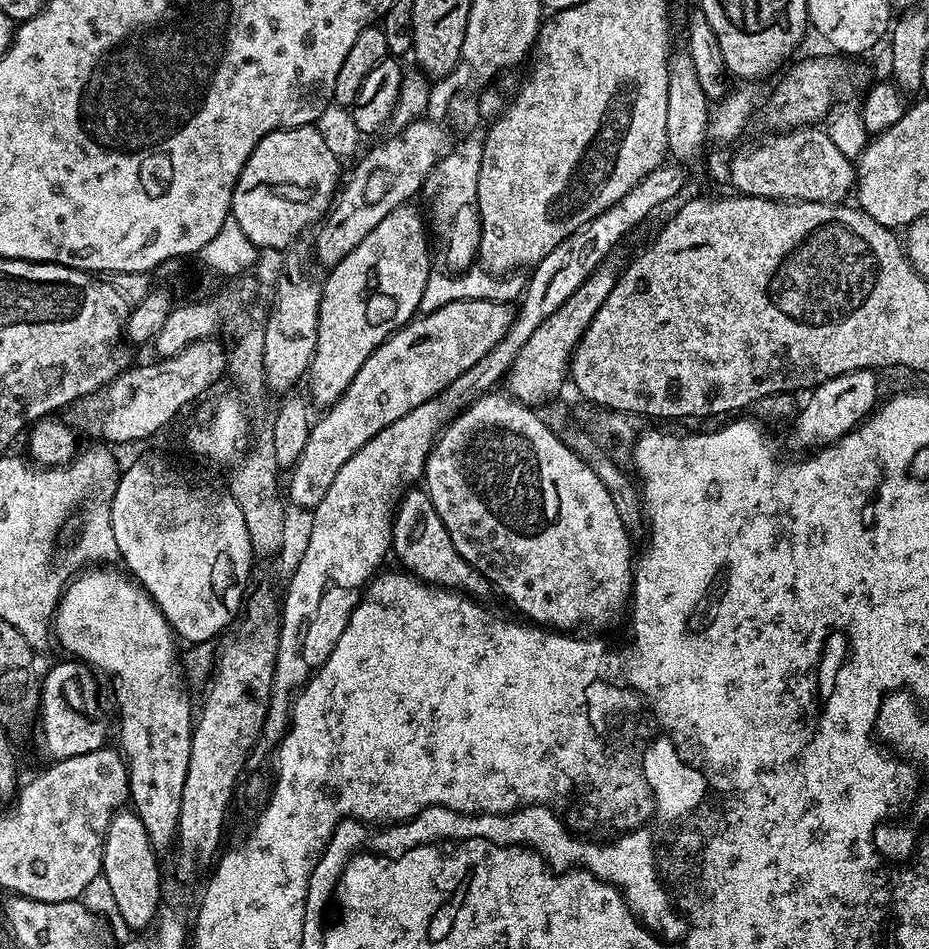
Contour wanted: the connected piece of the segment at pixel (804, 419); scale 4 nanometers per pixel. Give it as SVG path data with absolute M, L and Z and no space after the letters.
M859 368L853 372L842 374L838 378L830 378L817 388L807 393L808 401L799 405L795 413L796 425L792 428L792 444L804 450L819 450L840 440L856 425L867 420L870 413L877 407L876 394L880 384L876 381L877 373L870 368Z

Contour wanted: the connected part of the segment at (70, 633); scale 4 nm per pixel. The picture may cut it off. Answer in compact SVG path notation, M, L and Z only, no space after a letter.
M89 567L81 571L84 573L73 584L71 581L63 589L54 613L54 640L56 636L57 642L66 651L73 652L72 656L77 661L87 664L97 677L108 679L112 700L116 703L116 736L120 739L118 751L128 767L130 808L142 826L146 826L153 848L157 853L164 854L176 843L178 814L182 810L182 786L186 786L186 770L190 766L194 704L192 708L188 692L184 689L182 660L178 652L176 656L176 633L148 591L127 571L117 568Z

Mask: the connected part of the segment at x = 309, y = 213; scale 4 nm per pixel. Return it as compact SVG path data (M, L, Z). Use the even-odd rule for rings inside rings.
M316 126L271 132L266 138L262 138L262 142L258 142L258 146L254 146L246 166L242 166L242 174L238 174L238 182L232 195L231 219L242 226L246 238L250 238L250 242L254 242L258 250L290 247L315 220L323 221L332 208L334 197L342 184L340 164L341 157L330 150Z

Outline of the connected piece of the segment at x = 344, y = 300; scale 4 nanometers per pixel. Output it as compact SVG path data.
M404 203L390 211L350 254L330 268L327 273L329 276L323 277L324 289L318 314L318 342L310 369L312 396L318 403L324 404L323 406L331 406L344 393L354 374L362 370L362 362L370 358L375 348L382 346L387 336L391 336L397 328L403 328L413 319L422 305L422 294L426 290L429 276L434 271L434 265L432 256L428 253L428 236L424 233L425 217L423 220L419 210L412 207L411 203Z

